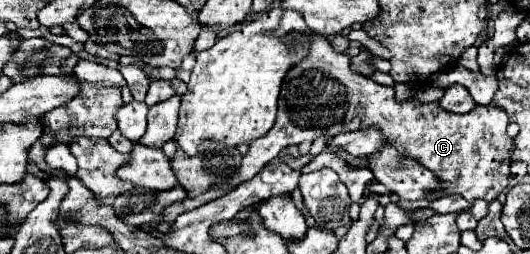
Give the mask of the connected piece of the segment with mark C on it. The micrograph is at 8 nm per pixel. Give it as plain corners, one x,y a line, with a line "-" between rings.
317,36
311,44
309,56
301,60
301,64
291,68
285,86
281,86
275,126
261,140
253,140
247,156
243,156
237,176
233,176
229,184
213,184
205,194
199,194
195,198
187,196
185,200
171,204
169,208
165,208
161,218
147,224
147,228
155,228
161,222
173,224
173,220
177,220
181,212
199,208
219,198
221,194
227,194
229,190
237,188
237,184
251,180
267,162
277,158
277,154
287,146
301,144
305,140
313,142
319,136
331,138
341,132
353,132
369,126
379,128
387,142
391,142
401,154
417,160
437,176
443,192
429,194
427,200
461,194
471,204
477,198
491,202
507,188
509,180
509,152
513,150
513,140
505,134
507,124
507,114
495,106
475,106
467,114
453,114
443,110
439,102
397,102
393,88
381,86
371,78
355,74
351,70
351,58
347,54
335,52
323,36

